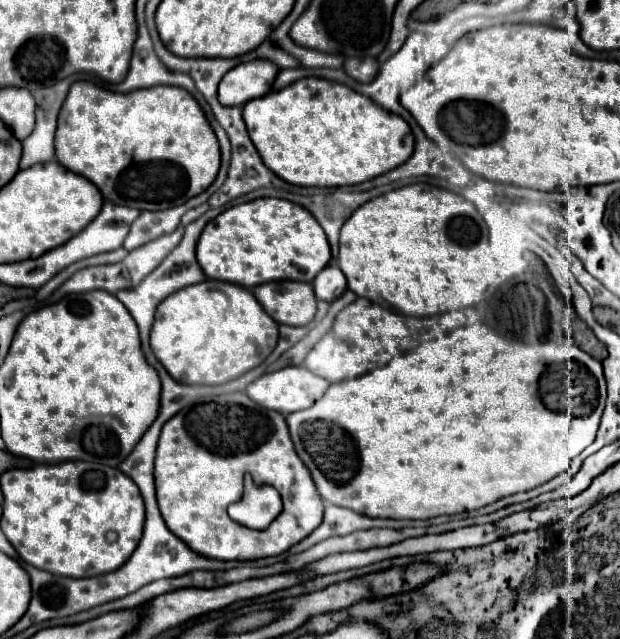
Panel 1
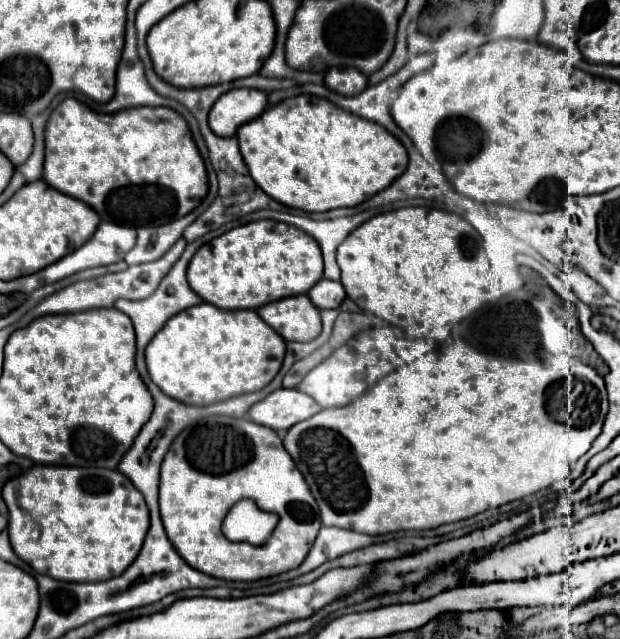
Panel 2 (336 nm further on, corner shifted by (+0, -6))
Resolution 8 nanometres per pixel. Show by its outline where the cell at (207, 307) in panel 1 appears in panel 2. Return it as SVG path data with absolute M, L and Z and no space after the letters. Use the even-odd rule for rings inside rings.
M200 303L170 317L146 347L152 381L170 397L190 405L210 405L266 387L280 371L286 343L256 311L226 311Z

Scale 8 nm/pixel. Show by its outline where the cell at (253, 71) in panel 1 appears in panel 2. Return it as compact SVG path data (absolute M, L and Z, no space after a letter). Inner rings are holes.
M230 89L210 111L210 127L220 137L236 135L236 129L258 117L268 105L268 95L260 89Z

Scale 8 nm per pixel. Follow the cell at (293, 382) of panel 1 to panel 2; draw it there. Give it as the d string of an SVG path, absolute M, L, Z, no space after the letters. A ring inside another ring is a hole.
M278 389L250 407L250 419L274 431L290 429L302 419L312 417L322 407L300 389Z

